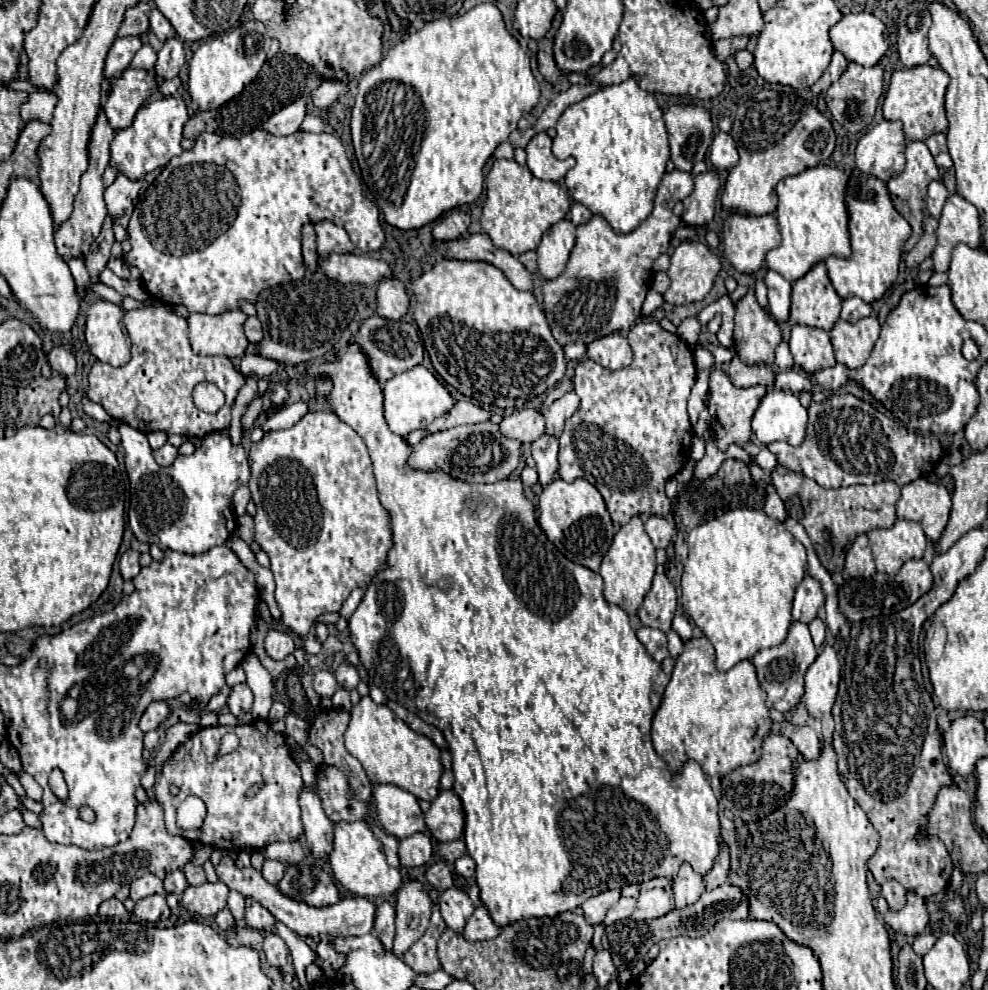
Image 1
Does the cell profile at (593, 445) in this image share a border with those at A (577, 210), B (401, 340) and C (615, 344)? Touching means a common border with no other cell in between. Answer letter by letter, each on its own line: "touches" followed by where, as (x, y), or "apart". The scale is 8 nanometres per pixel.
A: apart
B: apart
C: touches (614, 369)

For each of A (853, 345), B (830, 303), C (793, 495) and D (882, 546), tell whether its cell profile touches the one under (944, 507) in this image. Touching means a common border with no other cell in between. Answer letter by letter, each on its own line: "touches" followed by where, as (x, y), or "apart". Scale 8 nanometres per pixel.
A: apart
B: apart
C: touches (897, 502)
D: touches (919, 525)

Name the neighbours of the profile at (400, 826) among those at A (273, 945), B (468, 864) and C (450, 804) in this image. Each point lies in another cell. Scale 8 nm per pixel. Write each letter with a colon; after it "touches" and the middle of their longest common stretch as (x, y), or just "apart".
A: apart
B: apart
C: touches (425, 822)

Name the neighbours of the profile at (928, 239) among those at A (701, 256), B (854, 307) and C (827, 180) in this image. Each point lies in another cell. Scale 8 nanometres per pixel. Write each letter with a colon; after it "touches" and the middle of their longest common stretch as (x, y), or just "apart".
A: apart
B: apart
C: apart

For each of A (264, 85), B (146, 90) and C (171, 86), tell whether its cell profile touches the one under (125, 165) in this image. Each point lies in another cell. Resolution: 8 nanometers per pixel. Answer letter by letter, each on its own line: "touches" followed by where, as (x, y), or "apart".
A: touches (184, 126)
B: touches (136, 113)
C: touches (164, 95)

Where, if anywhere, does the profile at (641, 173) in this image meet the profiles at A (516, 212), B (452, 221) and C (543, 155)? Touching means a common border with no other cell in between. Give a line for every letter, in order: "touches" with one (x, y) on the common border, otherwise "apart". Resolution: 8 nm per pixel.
A: touches (567, 191)
B: apart
C: touches (562, 159)

